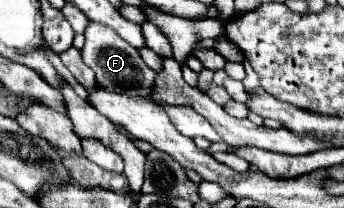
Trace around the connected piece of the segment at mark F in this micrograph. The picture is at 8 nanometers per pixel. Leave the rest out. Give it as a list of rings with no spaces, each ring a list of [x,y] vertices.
[[[89,22],[87,30],[85,30],[85,38],[87,40],[81,50],[83,62],[87,66],[91,66],[97,82],[103,82],[103,86],[111,86],[111,90],[123,90],[123,94],[149,98],[153,80],[155,80],[155,72],[149,66],[145,66],[139,52],[131,44],[123,42],[123,38],[119,38],[115,34],[115,30],[107,28],[103,24],[97,24],[97,22]]]

